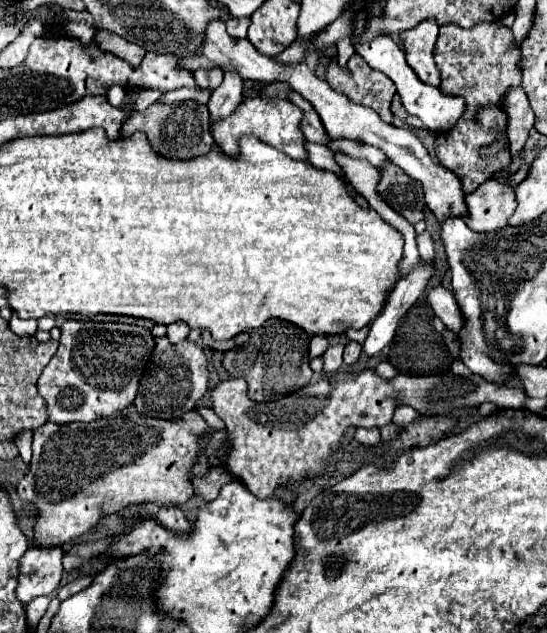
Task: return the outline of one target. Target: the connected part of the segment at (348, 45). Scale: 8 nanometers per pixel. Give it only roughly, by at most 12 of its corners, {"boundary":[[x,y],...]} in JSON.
{"boundary":[[341,39],[337,43],[337,59],[341,69],[355,49],[351,39]]}

